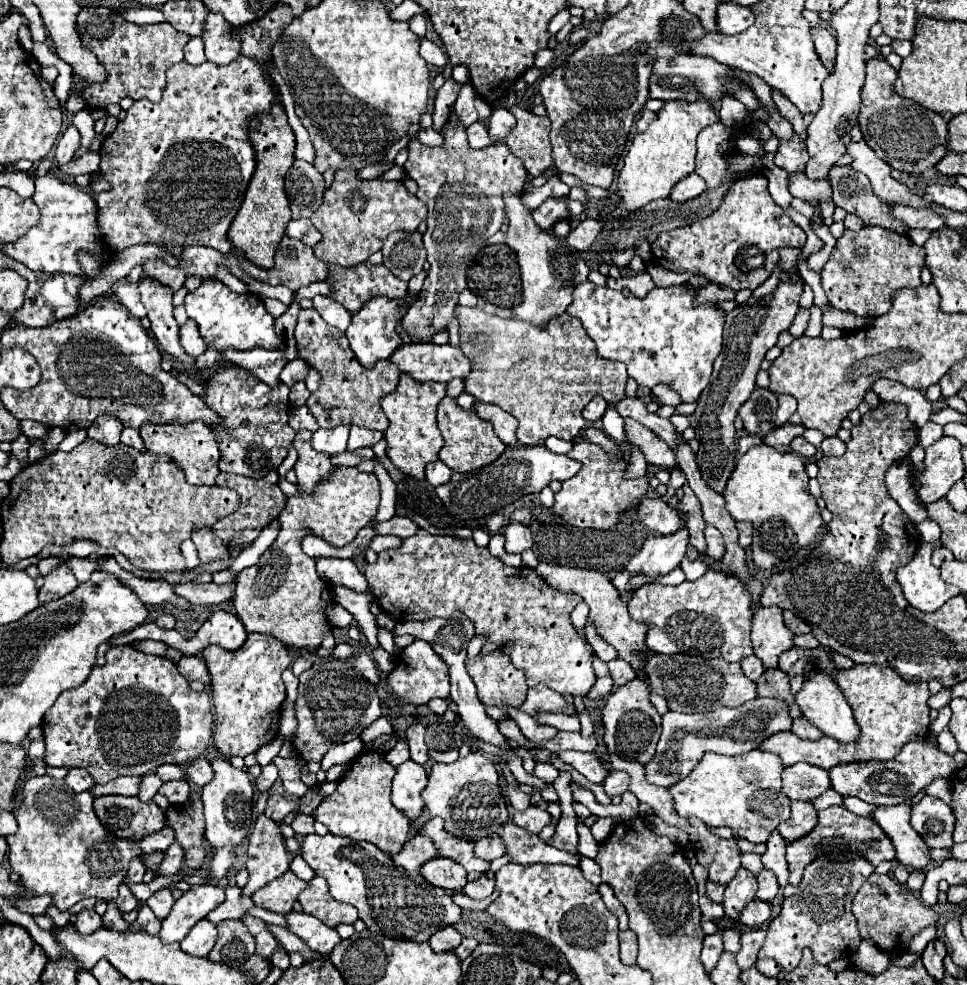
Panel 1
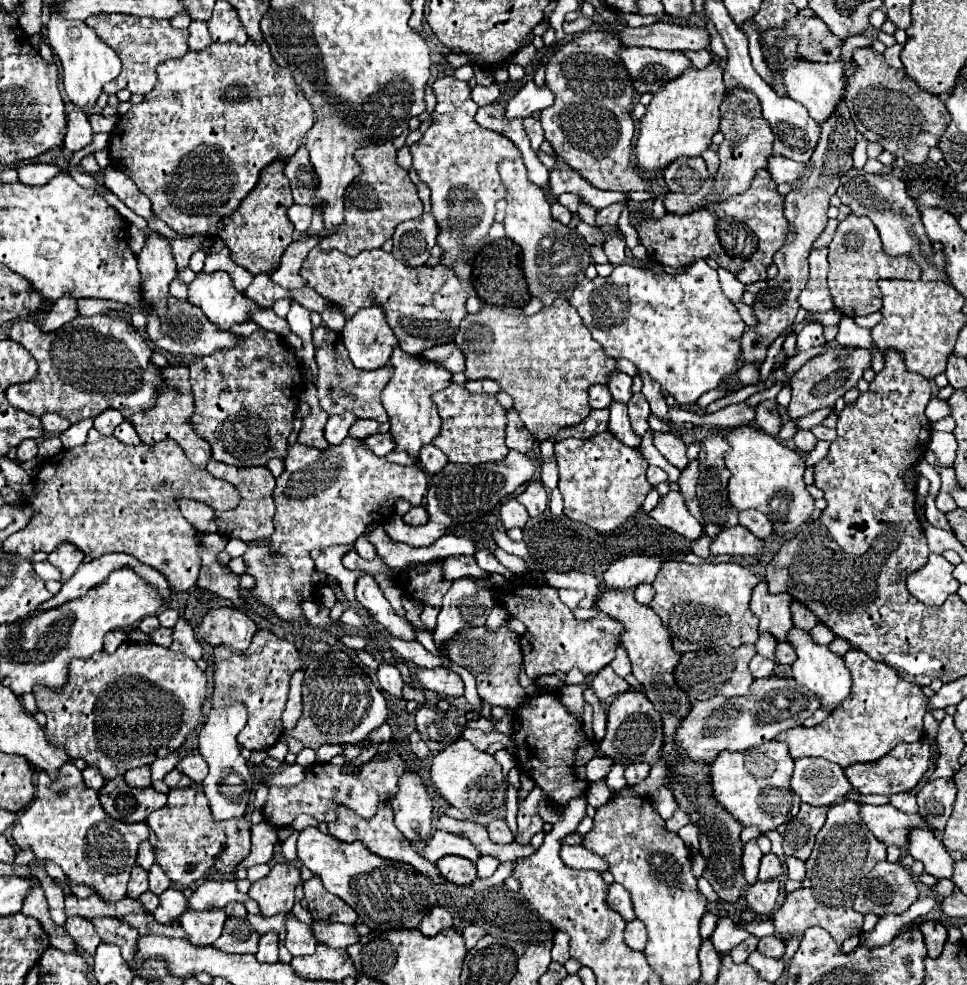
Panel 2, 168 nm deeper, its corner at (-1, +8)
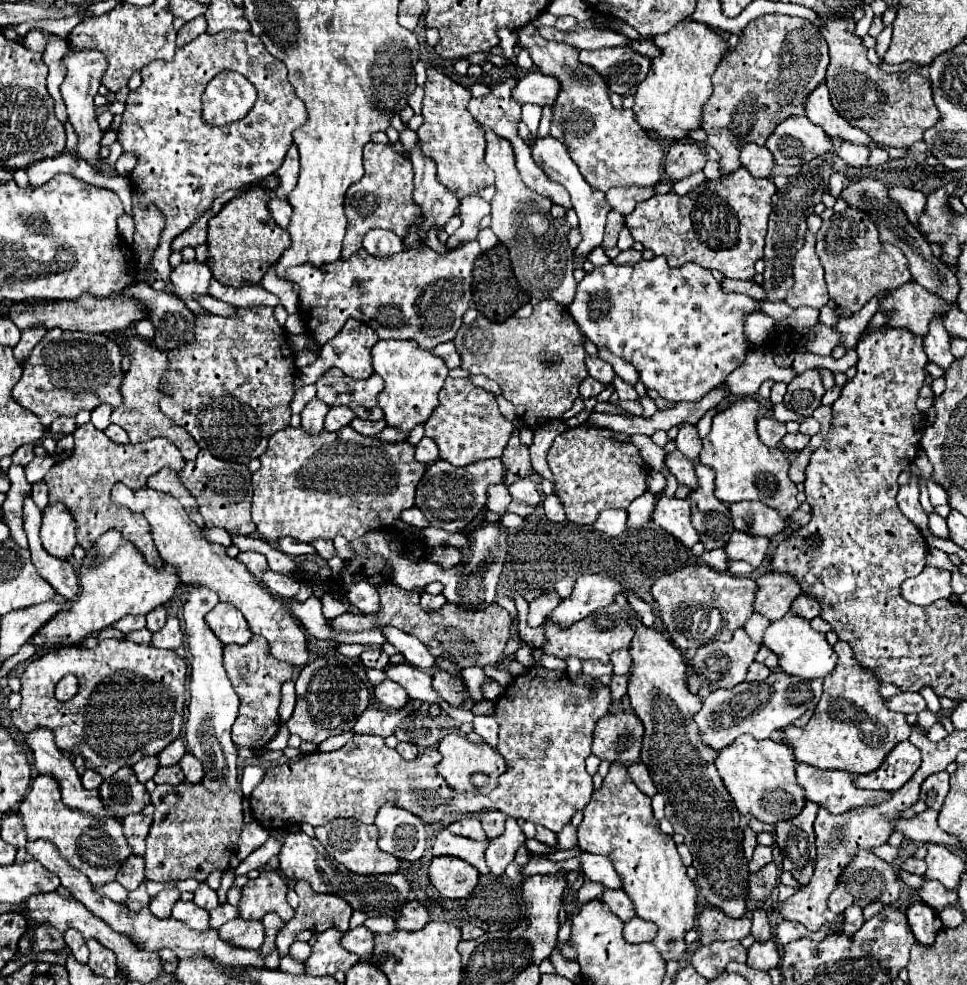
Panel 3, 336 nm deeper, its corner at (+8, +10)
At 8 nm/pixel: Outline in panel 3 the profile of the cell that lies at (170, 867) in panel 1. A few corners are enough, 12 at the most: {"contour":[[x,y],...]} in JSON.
{"contour":[[141,882],[137,890],[129,892],[125,902],[131,910],[149,906],[151,896]]}

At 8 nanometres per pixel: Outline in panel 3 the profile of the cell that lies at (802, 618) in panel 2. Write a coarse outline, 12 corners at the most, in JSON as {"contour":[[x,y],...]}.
{"contour":[[807,596],[793,600],[791,612],[807,618],[819,616],[817,600]]}

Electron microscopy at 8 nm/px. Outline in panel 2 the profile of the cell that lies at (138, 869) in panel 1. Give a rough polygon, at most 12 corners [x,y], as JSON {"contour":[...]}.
{"contour":[[148,840],[140,844],[138,864],[150,868],[154,864],[152,844]]}

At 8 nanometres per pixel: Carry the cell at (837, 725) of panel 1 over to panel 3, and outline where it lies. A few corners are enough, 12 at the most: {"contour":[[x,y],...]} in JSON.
{"contour":[[787,612],[763,646],[783,672],[823,680],[837,654],[809,620]]}

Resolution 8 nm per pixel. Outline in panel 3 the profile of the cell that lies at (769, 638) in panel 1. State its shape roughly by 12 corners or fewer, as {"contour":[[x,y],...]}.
{"contour":[[789,574],[757,578],[755,612],[779,620],[801,594]]}

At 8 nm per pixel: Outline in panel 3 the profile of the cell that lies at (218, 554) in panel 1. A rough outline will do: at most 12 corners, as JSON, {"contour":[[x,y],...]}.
{"contour":[[159,470],[147,486],[177,498],[199,528],[205,528],[197,500],[181,486],[177,472]]}

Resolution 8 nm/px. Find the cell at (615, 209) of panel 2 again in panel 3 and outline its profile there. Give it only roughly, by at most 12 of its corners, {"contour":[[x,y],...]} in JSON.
{"contour":[[611,188],[605,198],[613,212],[629,214],[653,188]]}

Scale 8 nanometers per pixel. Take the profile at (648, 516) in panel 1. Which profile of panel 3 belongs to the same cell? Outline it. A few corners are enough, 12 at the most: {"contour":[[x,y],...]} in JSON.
{"contour":[[663,494],[653,522],[691,548],[699,542],[687,500]]}

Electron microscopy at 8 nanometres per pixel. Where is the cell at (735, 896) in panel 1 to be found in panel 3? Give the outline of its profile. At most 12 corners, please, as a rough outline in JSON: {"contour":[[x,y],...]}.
{"contour":[[747,826],[745,838],[743,838],[743,852],[749,860],[755,846],[757,836],[755,832]]}

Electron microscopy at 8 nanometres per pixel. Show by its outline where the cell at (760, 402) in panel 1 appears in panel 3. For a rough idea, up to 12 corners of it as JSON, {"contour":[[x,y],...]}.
{"contour":[[759,418],[757,432],[763,444],[779,446],[787,434],[775,418]]}

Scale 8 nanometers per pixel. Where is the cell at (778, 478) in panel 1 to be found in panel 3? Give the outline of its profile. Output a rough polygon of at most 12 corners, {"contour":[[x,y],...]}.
{"contour":[[759,402],[719,410],[699,460],[715,496],[799,508],[781,448],[755,430]]}

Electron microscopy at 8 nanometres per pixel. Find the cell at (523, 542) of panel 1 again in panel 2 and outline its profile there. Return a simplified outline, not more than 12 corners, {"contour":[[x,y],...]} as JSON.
{"contour":[[516,498],[502,502],[500,520],[506,530],[522,528],[528,512]]}

